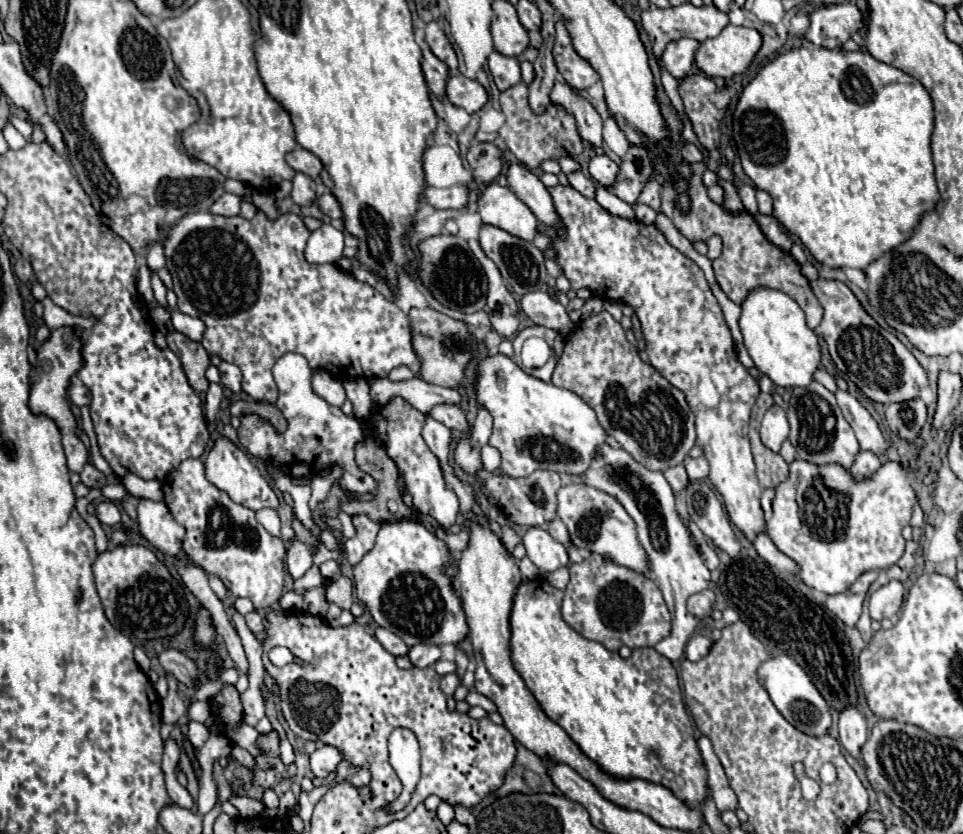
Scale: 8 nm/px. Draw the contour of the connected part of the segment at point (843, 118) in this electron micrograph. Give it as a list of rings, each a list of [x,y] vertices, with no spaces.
[[[792,48],[788,52],[778,54],[774,60],[770,60],[756,76],[754,80],[742,90],[740,100],[732,112],[732,132],[734,142],[738,148],[738,156],[742,162],[744,172],[748,178],[756,184],[756,188],[768,192],[774,200],[774,212],[772,216],[794,236],[802,240],[802,244],[810,250],[810,254],[824,266],[830,268],[860,268],[864,270],[868,264],[872,264],[876,258],[880,258],[884,252],[896,248],[908,236],[912,234],[914,226],[918,224],[920,216],[926,210],[932,210],[938,202],[938,188],[934,178],[934,164],[932,164],[932,150],[930,150],[930,136],[934,128],[934,112],[932,112],[932,100],[926,88],[906,72],[888,66],[876,58],[872,58],[868,52],[846,52],[846,50],[826,50],[826,48]]]

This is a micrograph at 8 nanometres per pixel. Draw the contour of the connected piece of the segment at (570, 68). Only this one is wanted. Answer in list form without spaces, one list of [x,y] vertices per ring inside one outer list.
[[[556,22],[556,42],[554,42],[554,60],[558,66],[558,72],[564,76],[564,80],[574,88],[574,90],[586,90],[592,84],[598,82],[596,70],[580,58],[570,42],[570,36],[564,28],[564,22]]]

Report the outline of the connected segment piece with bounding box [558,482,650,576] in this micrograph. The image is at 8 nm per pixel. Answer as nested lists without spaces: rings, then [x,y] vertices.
[[[570,482],[558,492],[558,516],[566,524],[570,532],[570,542],[578,550],[600,554],[638,574],[650,576],[650,562],[642,544],[638,542],[636,524],[614,496],[596,488],[588,488],[580,482]]]

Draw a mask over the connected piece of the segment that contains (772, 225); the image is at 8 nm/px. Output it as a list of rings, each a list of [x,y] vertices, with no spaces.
[[[756,214],[754,218],[756,218],[756,222],[760,224],[760,228],[762,228],[762,232],[766,234],[766,238],[768,238],[774,246],[778,246],[778,248],[784,250],[784,252],[790,252],[790,248],[792,248],[790,238],[788,238],[788,234],[780,228],[780,224],[778,224],[772,216]]]

